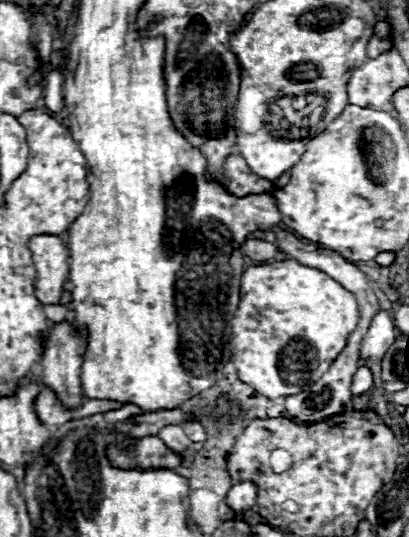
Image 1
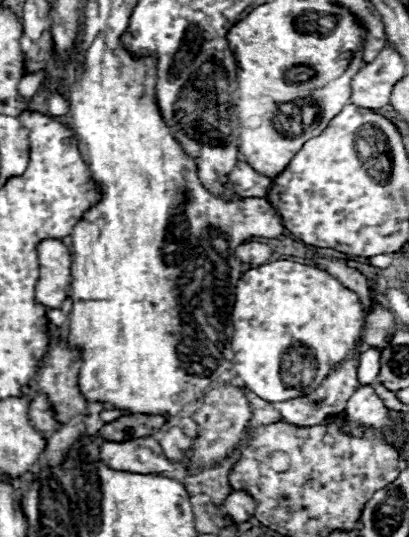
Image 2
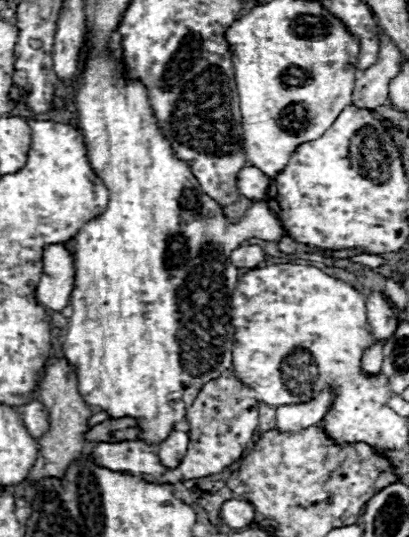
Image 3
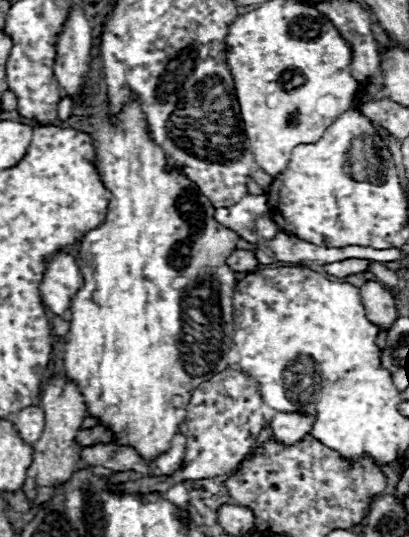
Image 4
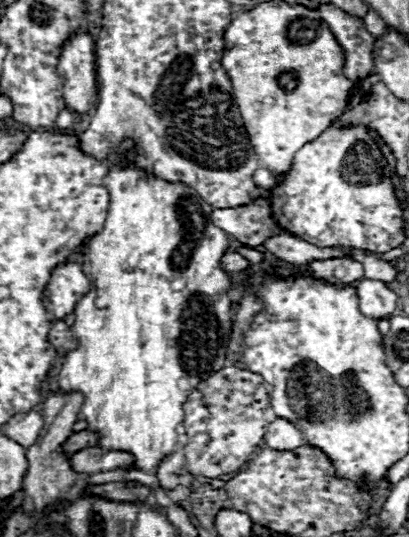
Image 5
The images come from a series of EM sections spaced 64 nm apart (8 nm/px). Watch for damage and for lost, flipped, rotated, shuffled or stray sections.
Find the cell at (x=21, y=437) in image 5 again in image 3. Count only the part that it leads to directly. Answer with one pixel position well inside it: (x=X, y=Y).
(x=36, y=420)

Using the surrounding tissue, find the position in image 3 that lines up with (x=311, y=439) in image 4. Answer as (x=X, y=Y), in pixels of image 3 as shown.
(x=311, y=439)

